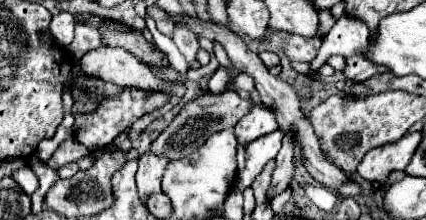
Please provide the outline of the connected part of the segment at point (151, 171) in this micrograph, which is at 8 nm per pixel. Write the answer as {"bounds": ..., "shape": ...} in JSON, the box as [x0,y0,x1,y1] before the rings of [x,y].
{"bounds":[137,150,167,202],"shape":[[[147,150],[141,158],[139,158],[139,170],[137,170],[137,188],[139,188],[139,196],[145,202],[145,198],[153,192],[161,192],[161,174],[167,166],[167,158],[161,154],[155,154],[151,150]]]}

